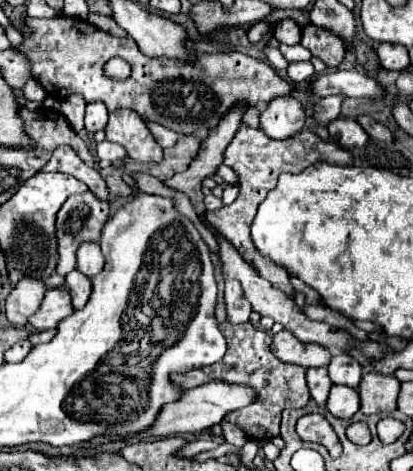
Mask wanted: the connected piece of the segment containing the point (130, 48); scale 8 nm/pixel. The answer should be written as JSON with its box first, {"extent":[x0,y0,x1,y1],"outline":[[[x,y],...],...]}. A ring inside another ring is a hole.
{"extent":[17,17,291,135],"outline":[[[25,17],[25,25],[31,29],[31,35],[23,37],[17,51],[27,57],[31,75],[55,99],[61,101],[71,93],[81,93],[87,103],[99,99],[109,111],[129,107],[141,117],[183,135],[207,133],[211,125],[217,125],[223,113],[239,101],[255,107],[291,93],[291,85],[281,79],[273,67],[239,51],[213,55],[197,53],[195,61],[147,57],[139,51],[131,37],[113,37],[75,17]],[[113,57],[123,57],[131,65],[129,79],[111,79],[103,73],[105,63]]]}

